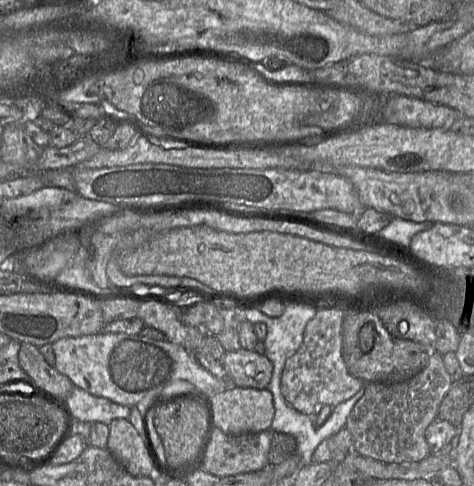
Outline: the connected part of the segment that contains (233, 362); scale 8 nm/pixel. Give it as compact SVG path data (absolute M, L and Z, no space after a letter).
M243 348L224 352L223 366L231 384L240 388L267 389L273 371L265 355Z

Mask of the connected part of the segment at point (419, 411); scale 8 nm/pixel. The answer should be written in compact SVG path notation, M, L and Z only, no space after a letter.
M437 351L431 353L427 365L409 380L393 384L365 382L364 394L354 405L345 425L353 436L353 450L383 462L419 462L425 459L431 454L425 431L437 419L439 406L451 385L442 354Z

